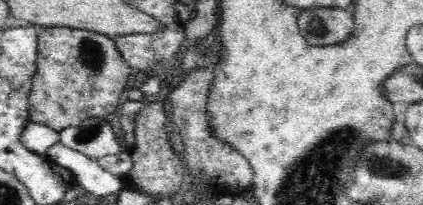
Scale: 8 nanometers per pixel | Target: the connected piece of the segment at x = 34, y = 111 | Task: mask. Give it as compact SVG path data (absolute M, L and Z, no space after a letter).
M38 26L38 57L28 96L29 119L61 132L64 128L80 125L90 117L115 117L120 95L128 83L128 73L129 63L116 47L116 42L108 36L86 29Z

